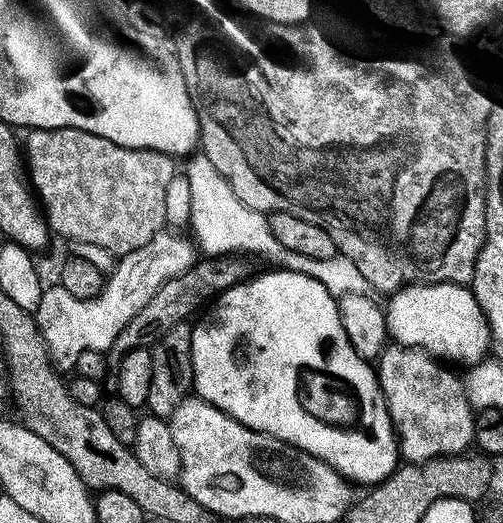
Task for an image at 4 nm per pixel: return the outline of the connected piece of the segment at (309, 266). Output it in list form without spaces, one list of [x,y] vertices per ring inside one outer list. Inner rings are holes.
[[[201,150],[192,153],[186,162],[183,174],[188,178],[190,185],[191,221],[189,224],[191,229],[193,228],[195,234],[193,238],[198,249],[206,257],[255,254],[271,261],[271,264],[280,269],[301,272],[305,276],[313,276],[313,280],[321,280],[321,284],[325,284],[329,293],[336,296],[348,291],[363,292],[368,289],[365,276],[357,272],[357,264],[353,264],[353,260],[349,260],[345,255],[337,252],[329,256],[329,260],[313,260],[313,256],[302,256],[280,244],[269,229],[267,215],[237,200],[232,186]]]

